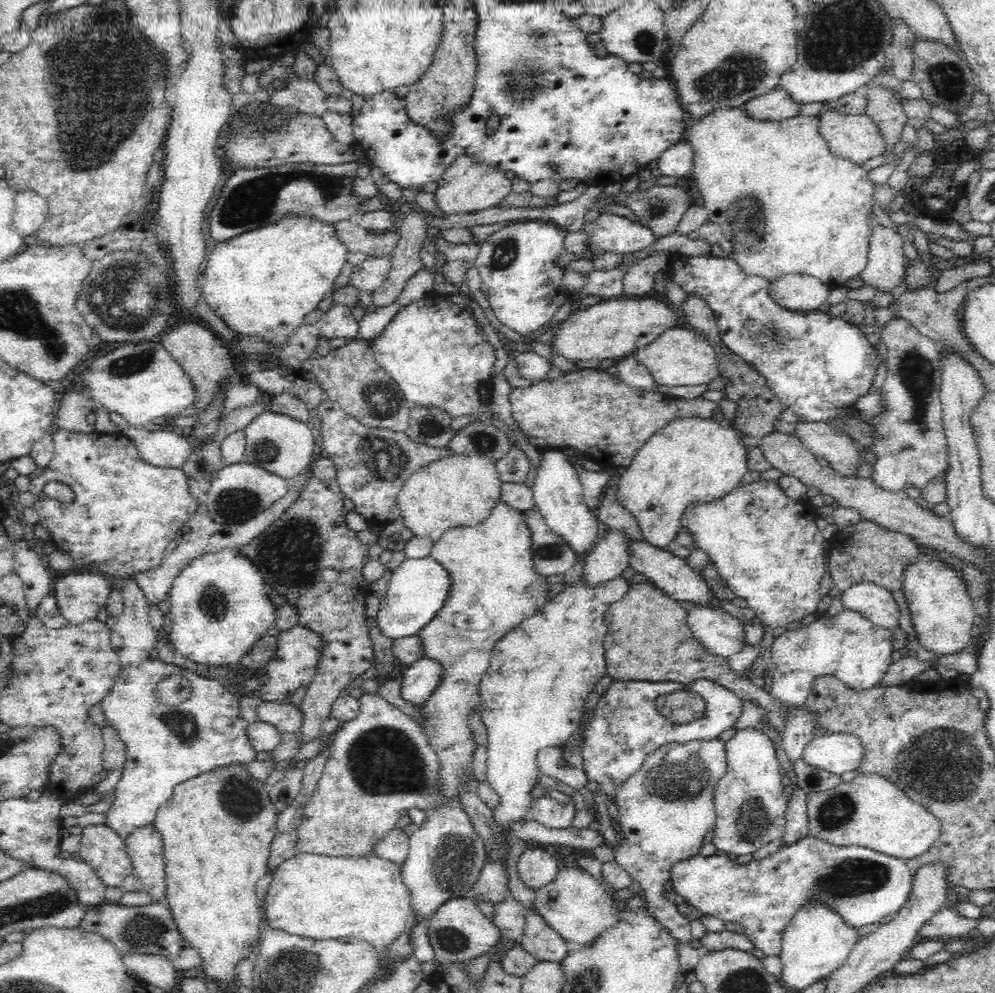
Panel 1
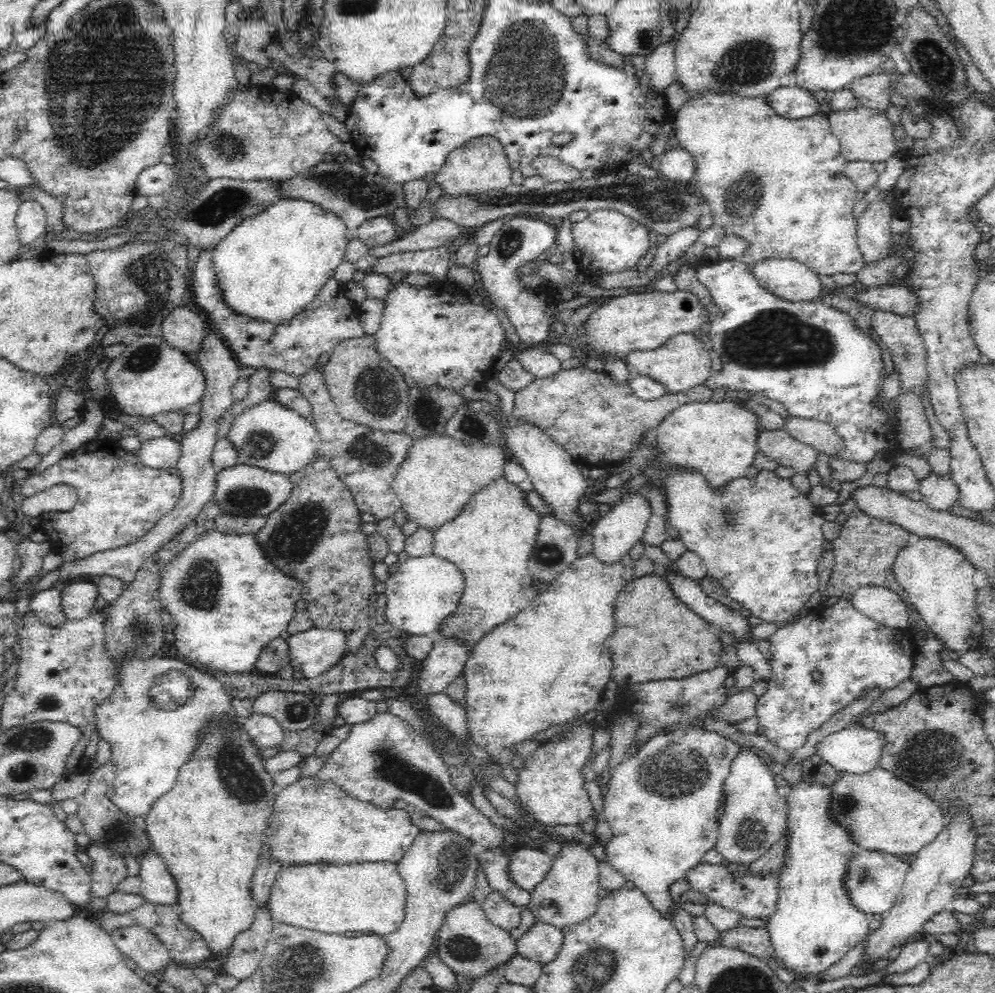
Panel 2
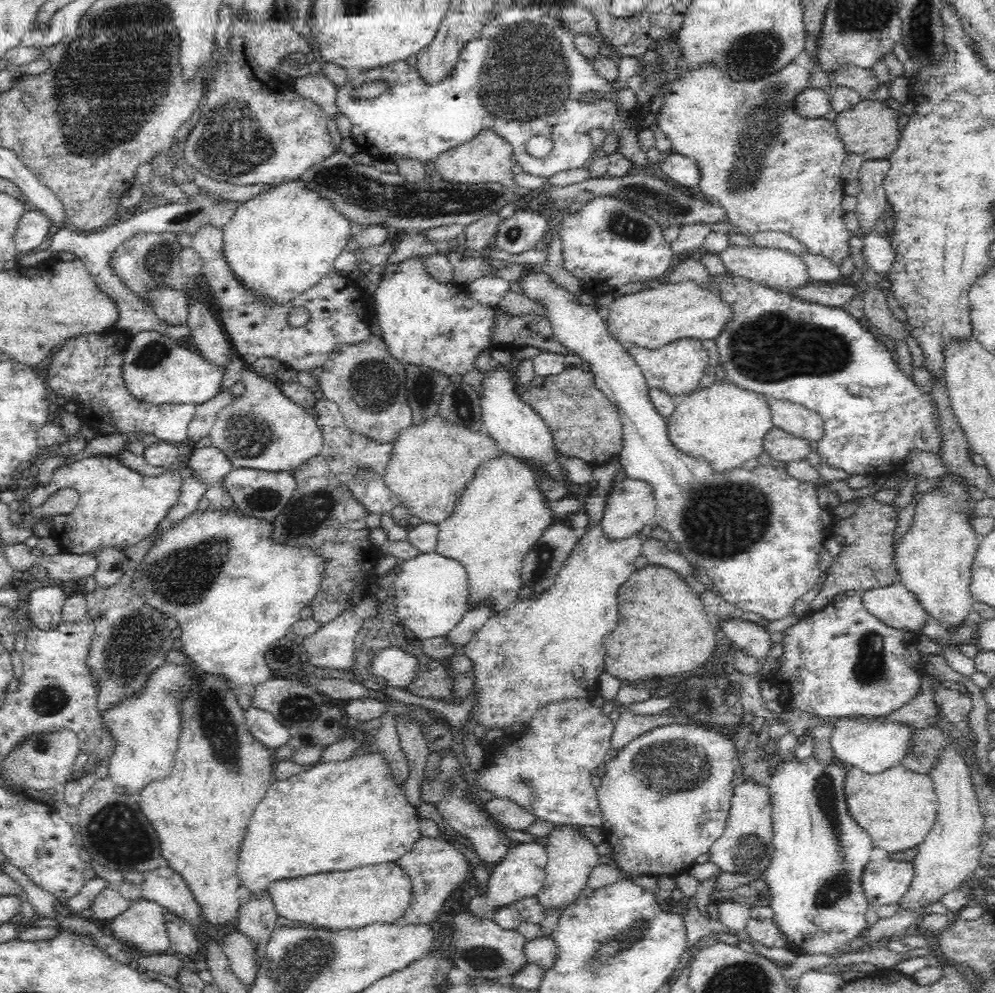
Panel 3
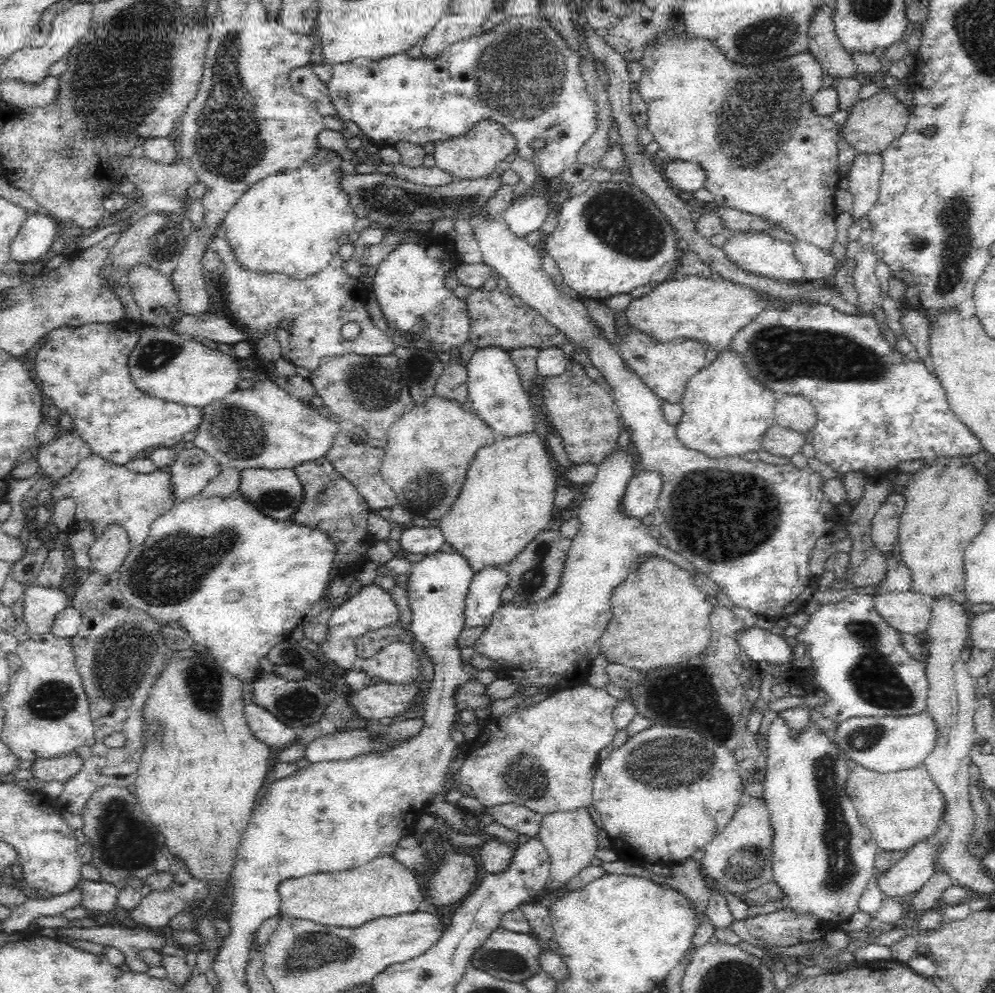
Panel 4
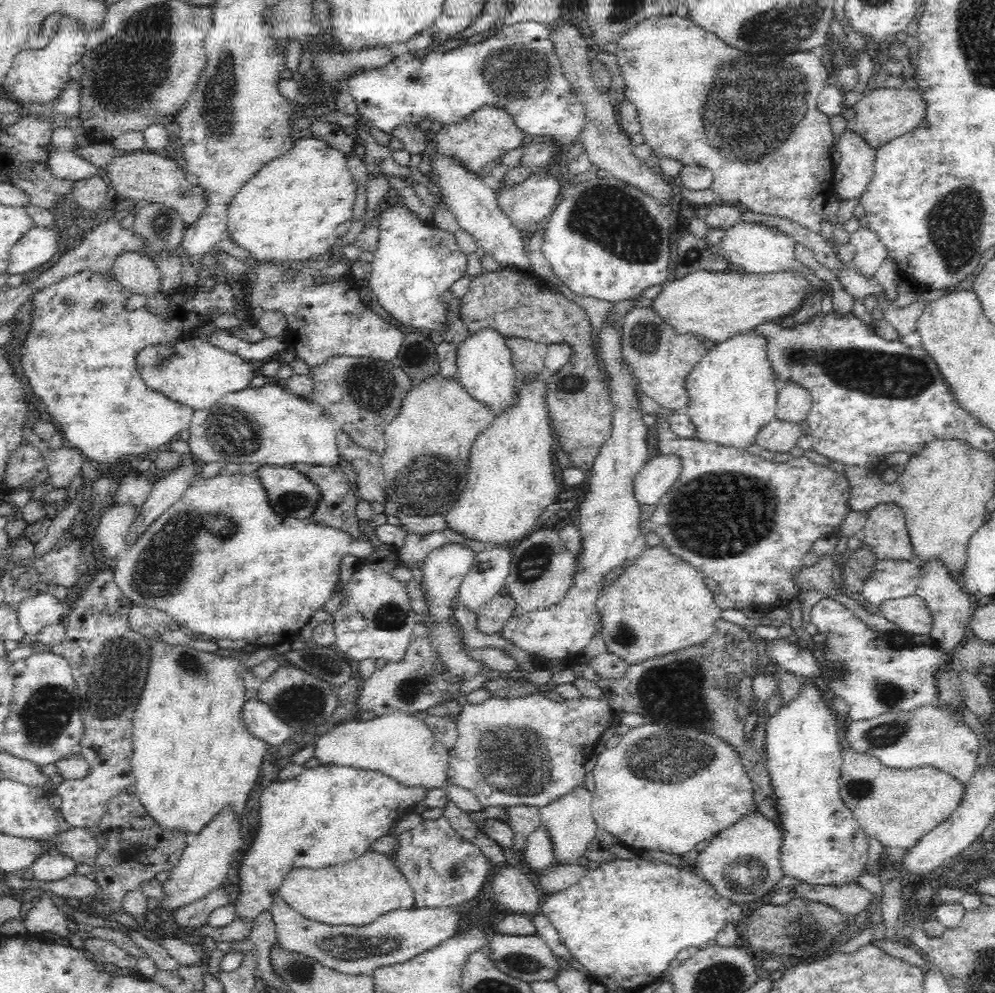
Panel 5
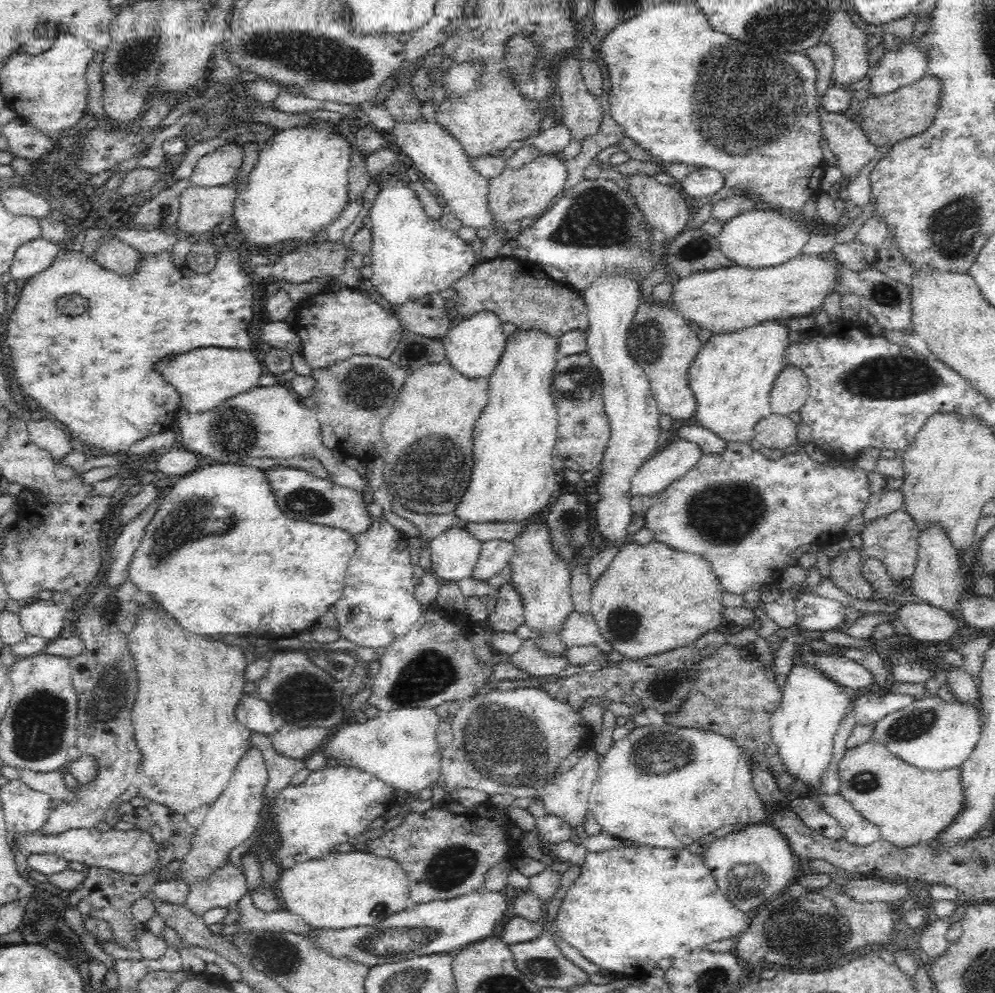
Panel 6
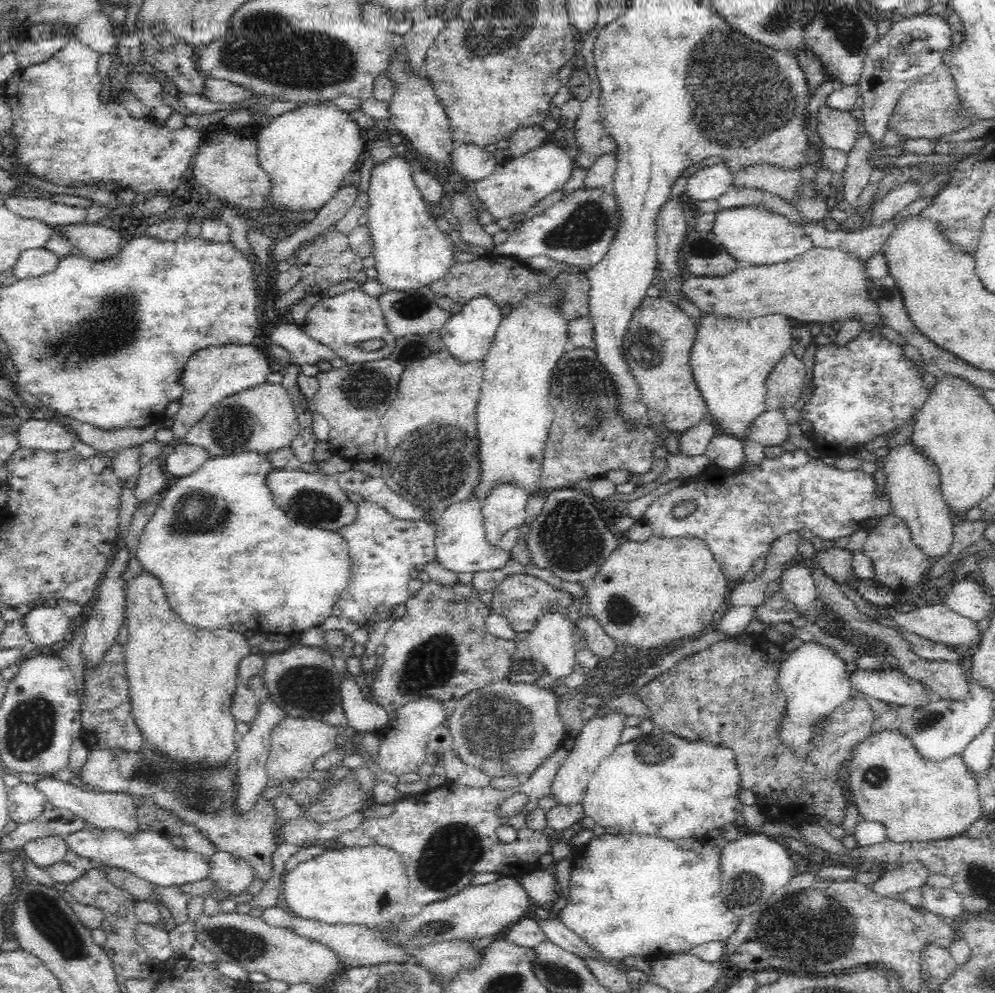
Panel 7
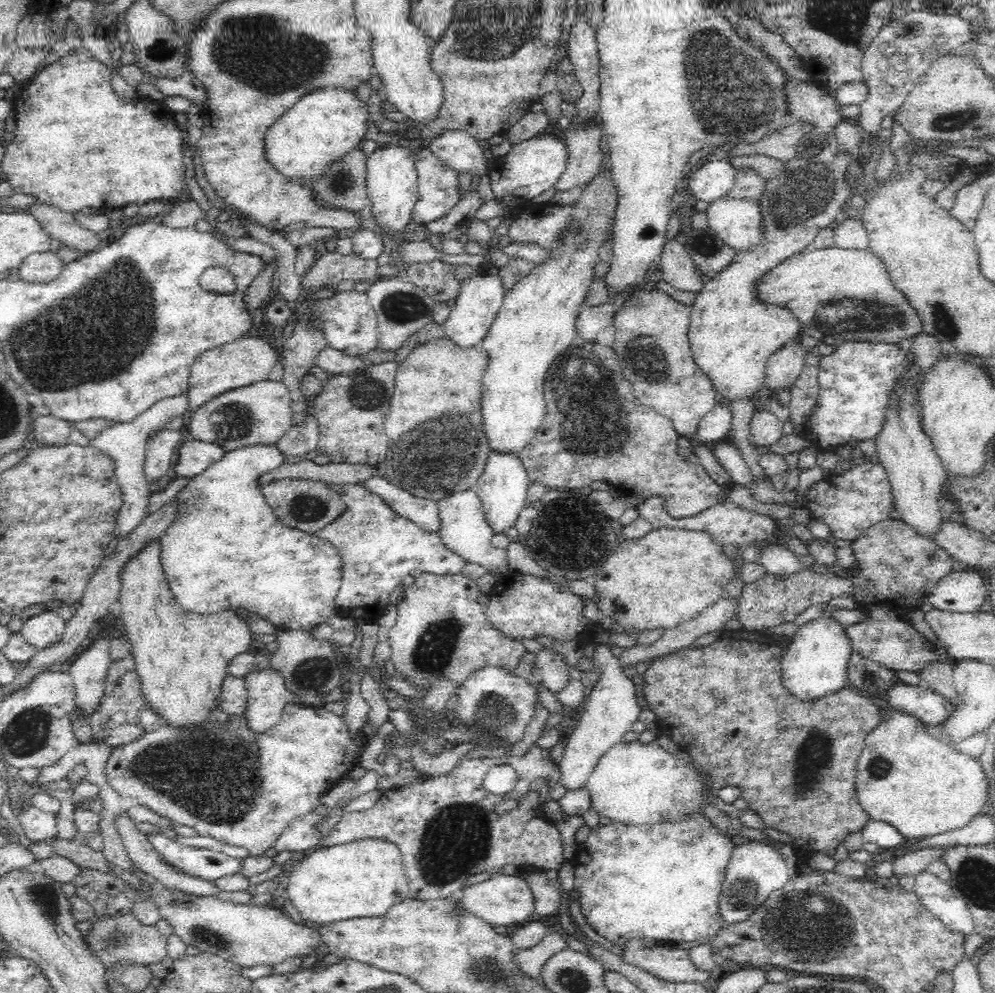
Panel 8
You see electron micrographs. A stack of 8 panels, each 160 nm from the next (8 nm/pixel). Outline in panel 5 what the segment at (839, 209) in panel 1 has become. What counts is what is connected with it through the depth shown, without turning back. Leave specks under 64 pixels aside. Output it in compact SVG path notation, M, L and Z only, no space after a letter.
M670 12L668 14L658 13L652 15L631 26L618 39L615 46L615 55L618 70L620 70L620 76L622 76L622 82L624 82L622 100L626 100L632 106L637 107L638 122L640 122L639 134L644 137L644 142L652 150L659 155L678 160L683 165L696 165L710 169L714 175L711 188L714 190L719 204L734 205L745 211L786 218L807 228L809 231L818 233L820 232L821 223L824 221L822 208L824 208L826 200L832 196L836 167L830 153L833 141L833 133L830 127L832 120L826 117L823 112L820 112L817 107L818 96L825 88L829 74L821 59L824 50L827 50L826 46L820 45L806 52L788 54L778 58L770 55L746 54L742 50L734 50L732 46L722 42L718 35L698 26L689 15L677 16L676 13Z

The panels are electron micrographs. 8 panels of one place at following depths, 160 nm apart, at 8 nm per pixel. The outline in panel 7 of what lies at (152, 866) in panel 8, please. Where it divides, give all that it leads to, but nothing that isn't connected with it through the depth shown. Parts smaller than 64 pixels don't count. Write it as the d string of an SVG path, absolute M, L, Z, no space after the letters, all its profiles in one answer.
M54 777L36 782L36 788L46 797L46 801L52 803L53 807L70 812L82 819L87 826L100 830L119 830L127 836L134 836L140 830L136 805L132 796L104 791L86 791L71 782L60 781Z

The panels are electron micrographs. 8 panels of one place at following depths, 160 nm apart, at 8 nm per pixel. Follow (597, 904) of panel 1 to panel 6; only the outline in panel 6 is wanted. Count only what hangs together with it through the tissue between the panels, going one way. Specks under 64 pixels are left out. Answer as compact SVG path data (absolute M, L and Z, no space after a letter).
M593 746L585 751L585 753L575 762L570 770L567 770L564 774L554 777L551 783L546 783L540 789L540 798L544 801L544 809L547 814L554 814L555 816L561 816L567 822L570 822L574 832L578 826L582 825L582 820L586 818L586 814L589 813L587 802L591 791L591 786L594 784L598 769L600 768L600 754L598 750Z

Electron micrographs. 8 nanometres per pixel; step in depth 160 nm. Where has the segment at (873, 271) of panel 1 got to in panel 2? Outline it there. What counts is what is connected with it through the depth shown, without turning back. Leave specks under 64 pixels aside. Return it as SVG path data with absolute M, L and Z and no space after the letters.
M873 201L856 217L857 245L865 263L882 259L895 246L890 221L894 208L885 201Z

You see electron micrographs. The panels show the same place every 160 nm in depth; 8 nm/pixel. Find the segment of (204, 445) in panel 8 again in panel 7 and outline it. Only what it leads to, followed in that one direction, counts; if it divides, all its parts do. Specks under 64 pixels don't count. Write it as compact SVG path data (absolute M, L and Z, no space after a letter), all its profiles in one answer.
M177 445L165 458L168 472L179 478L190 476L210 460L210 451L198 445Z

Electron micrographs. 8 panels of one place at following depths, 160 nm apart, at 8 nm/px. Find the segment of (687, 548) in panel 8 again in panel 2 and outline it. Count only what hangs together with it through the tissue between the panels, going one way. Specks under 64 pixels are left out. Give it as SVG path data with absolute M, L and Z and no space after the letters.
M653 574L642 576L640 578L634 578L630 580L619 592L619 596L617 598L618 602L616 602L616 630L614 630L614 634L610 636L610 638L606 638L606 646L608 646L608 650L612 652L612 664L614 664L614 668L612 668L612 676L611 681L616 683L618 686L620 685L642 685L644 683L664 681L667 679L681 680L689 678L690 676L694 676L694 674L698 674L700 672L705 672L708 670L712 670L712 668L717 666L718 657L721 653L721 648L723 647L722 642L720 642L720 638L718 635L715 635L712 630L710 623L706 622L706 620L702 619L696 612L693 612L682 600L678 598L676 593L674 593L674 588L671 586L671 583L663 576L658 576Z

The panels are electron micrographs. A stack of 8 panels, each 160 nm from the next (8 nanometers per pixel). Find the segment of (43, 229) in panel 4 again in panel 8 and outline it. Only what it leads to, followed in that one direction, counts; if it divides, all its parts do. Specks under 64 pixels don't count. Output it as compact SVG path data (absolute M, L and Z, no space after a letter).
M52 249L26 256L24 262L20 264L18 272L20 278L26 282L46 284L46 282L54 282L60 276L64 266L62 259Z

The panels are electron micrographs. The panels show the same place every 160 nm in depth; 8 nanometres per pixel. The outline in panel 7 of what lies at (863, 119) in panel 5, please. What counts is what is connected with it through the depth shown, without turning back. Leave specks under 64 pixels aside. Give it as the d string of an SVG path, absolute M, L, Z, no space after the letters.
M941 63L930 72L930 75L920 77L920 80L913 86L910 86L900 96L894 112L891 114L888 129L895 130L898 135L904 136L910 140L932 140L940 139L944 135L960 132L968 128L971 124L978 121L979 118L969 118L964 109L965 102L959 96L959 87L957 80L949 70L947 64Z

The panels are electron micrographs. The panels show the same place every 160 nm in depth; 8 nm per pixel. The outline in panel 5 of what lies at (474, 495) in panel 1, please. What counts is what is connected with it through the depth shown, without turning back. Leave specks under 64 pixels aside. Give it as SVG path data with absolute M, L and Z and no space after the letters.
M438 372L412 386L402 400L402 408L383 430L384 448L381 451L381 467L386 479L384 493L388 500L404 513L418 516L432 516L447 513L465 491L468 474L468 460L476 435L492 421L494 413L490 407L470 395L458 378Z

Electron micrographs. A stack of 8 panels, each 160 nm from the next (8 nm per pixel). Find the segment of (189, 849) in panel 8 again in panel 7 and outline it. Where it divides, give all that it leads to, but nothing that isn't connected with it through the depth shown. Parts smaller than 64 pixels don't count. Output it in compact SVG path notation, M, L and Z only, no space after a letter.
M87 826L64 836L64 841L68 850L72 850L79 857L126 869L152 885L180 887L204 880L212 874L211 858L198 852L190 852L184 847L176 847L167 836L162 836L156 830L139 831L134 836L127 836L119 830L100 830Z

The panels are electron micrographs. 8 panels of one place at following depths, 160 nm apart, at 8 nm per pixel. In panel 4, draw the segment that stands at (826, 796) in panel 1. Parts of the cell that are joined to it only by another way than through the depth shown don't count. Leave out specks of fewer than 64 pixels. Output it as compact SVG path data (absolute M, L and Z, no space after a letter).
M844 758L844 761L848 769L845 793L857 810L857 816L862 827L870 832L880 850L908 851L914 843L936 835L938 827L944 822L946 799L944 799L942 789L934 783L934 779L923 764L919 764L910 770L882 774L867 769L852 759Z

